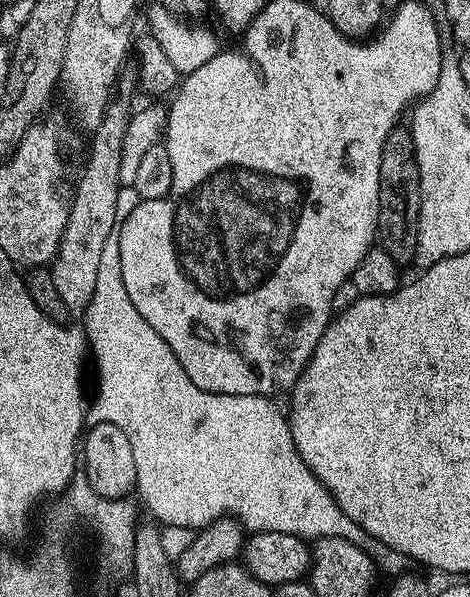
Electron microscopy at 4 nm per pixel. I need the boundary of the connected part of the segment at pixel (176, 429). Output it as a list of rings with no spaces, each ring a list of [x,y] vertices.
[[[116,232],[107,236],[107,244],[103,244],[103,253],[99,257],[99,276],[96,277],[95,294],[83,311],[85,337],[89,344],[92,361],[93,358],[97,361],[97,395],[94,398],[92,395],[91,401],[88,403],[85,421],[89,424],[96,422],[115,424],[128,437],[132,455],[135,456],[135,480],[137,481],[135,494],[141,497],[142,503],[140,502],[140,505],[142,507],[145,505],[149,509],[150,515],[148,514],[148,517],[156,520],[161,526],[191,528],[196,532],[207,524],[228,516],[237,519],[246,531],[254,534],[259,532],[287,532],[291,536],[306,540],[342,538],[351,544],[364,547],[365,542],[367,542],[365,531],[361,529],[359,524],[355,524],[355,520],[351,520],[351,516],[347,516],[347,512],[343,512],[343,508],[339,508],[339,504],[335,504],[331,492],[327,492],[327,488],[323,488],[323,484],[307,468],[307,464],[303,464],[303,460],[295,448],[295,440],[291,436],[289,419],[283,413],[282,407],[280,410],[273,403],[276,401],[269,396],[260,394],[252,394],[251,396],[212,394],[195,384],[191,384],[187,372],[183,372],[183,364],[179,364],[179,360],[175,360],[175,352],[171,352],[167,340],[163,340],[163,336],[159,336],[159,332],[155,332],[155,328],[151,328],[151,324],[147,324],[147,320],[143,320],[143,316],[139,316],[139,312],[135,312],[135,304],[131,304],[131,296],[127,296],[127,288],[123,288],[123,272],[119,264],[119,236]]]

